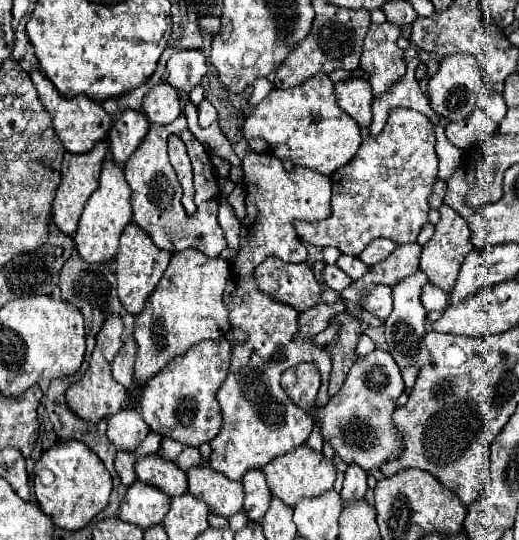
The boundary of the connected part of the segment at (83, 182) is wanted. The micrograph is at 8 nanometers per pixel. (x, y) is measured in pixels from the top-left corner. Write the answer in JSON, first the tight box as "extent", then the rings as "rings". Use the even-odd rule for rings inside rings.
{"extent":[52,140,108,236],"rings":[[[104,140],[98,142],[90,152],[84,152],[84,154],[66,152],[64,154],[62,182],[60,182],[58,192],[54,196],[54,202],[52,202],[52,218],[54,218],[54,224],[68,236],[72,236],[76,232],[84,204],[88,202],[90,194],[98,188],[98,178],[100,178],[100,170],[102,170],[102,162],[104,162],[106,154],[108,154],[108,144]]]}

